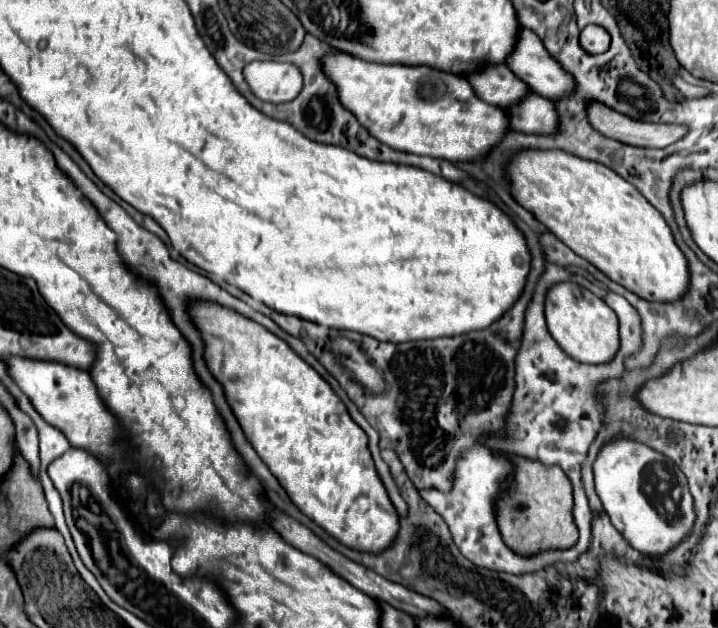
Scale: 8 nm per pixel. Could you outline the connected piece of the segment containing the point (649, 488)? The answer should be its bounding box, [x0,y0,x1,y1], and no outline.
[595,434,695,554]

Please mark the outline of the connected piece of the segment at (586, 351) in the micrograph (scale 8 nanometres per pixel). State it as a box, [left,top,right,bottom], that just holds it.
[545,282,619,364]

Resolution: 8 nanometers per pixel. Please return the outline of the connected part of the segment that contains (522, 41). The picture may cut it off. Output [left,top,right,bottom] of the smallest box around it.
[505,28,575,100]

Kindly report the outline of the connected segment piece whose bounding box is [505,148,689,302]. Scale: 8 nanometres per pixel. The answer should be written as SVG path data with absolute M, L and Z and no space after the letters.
M527 148L517 152L505 168L505 178L509 184L509 194L517 204L529 210L551 234L555 234L563 244L567 244L575 254L589 260L611 280L625 286L627 290L639 294L653 302L673 302L689 286L689 268L683 252L677 248L665 218L653 208L637 188L633 188L625 178L615 174L611 168L599 162L589 162L579 156L571 156L565 150L537 150Z

